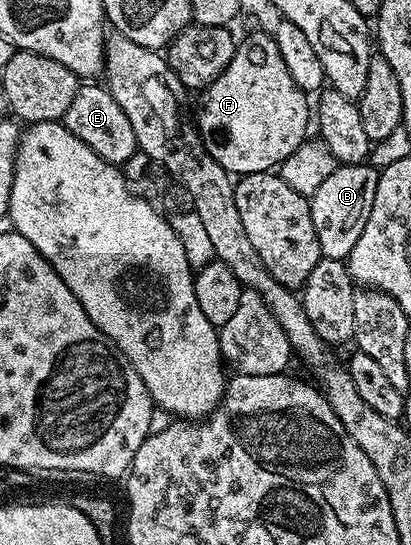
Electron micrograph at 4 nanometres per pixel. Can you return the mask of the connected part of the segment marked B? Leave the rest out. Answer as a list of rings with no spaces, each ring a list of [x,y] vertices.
[[[365,161],[337,165],[334,173],[310,196],[310,217],[314,217],[314,233],[318,233],[321,256],[347,260],[358,237],[362,237],[362,229],[366,229],[366,221],[370,221],[370,209],[374,209],[374,192],[380,176],[380,171],[370,164]]]

